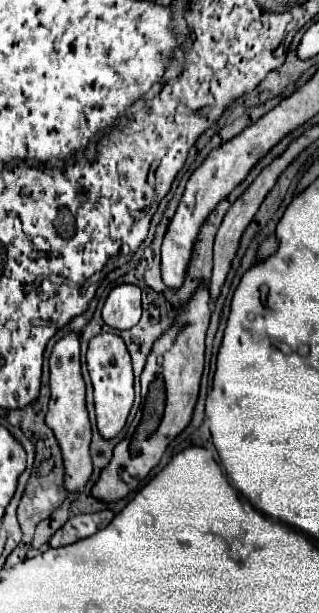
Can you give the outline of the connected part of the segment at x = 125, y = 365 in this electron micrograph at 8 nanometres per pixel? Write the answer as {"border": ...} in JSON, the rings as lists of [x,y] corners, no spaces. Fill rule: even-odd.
{"border":[[[97,334],[89,340],[87,350],[87,370],[95,388],[95,416],[97,416],[97,430],[101,438],[111,440],[115,438],[129,416],[133,406],[133,368],[131,356],[117,334]]]}

